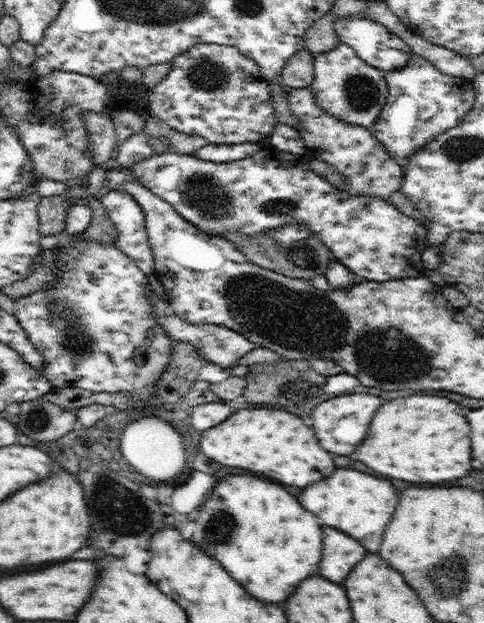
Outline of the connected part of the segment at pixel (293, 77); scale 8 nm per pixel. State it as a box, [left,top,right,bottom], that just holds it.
[282,49,315,89]

